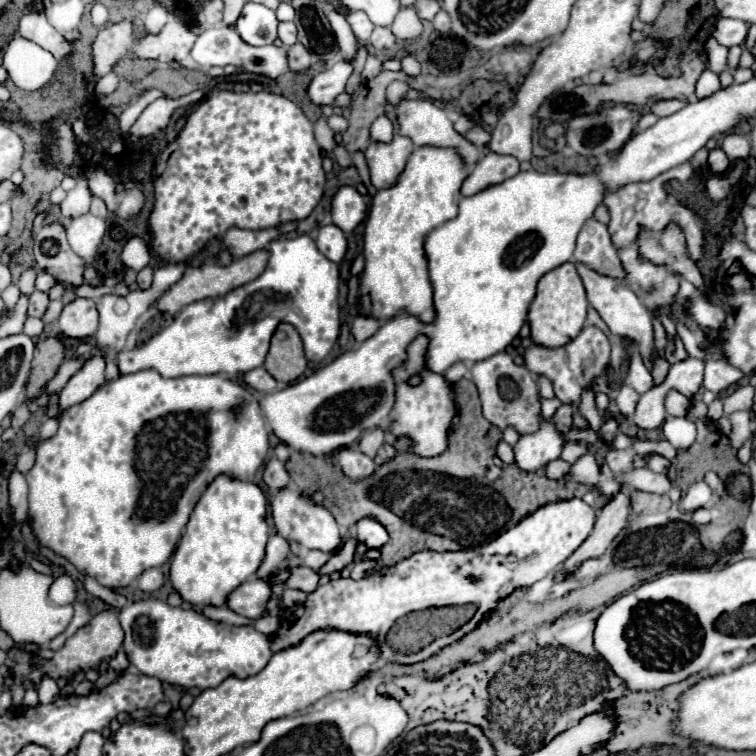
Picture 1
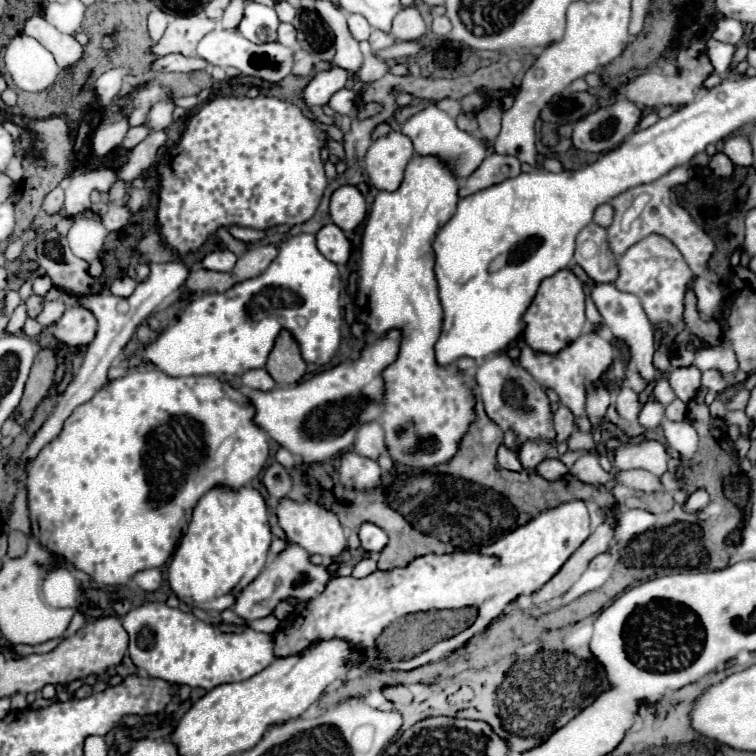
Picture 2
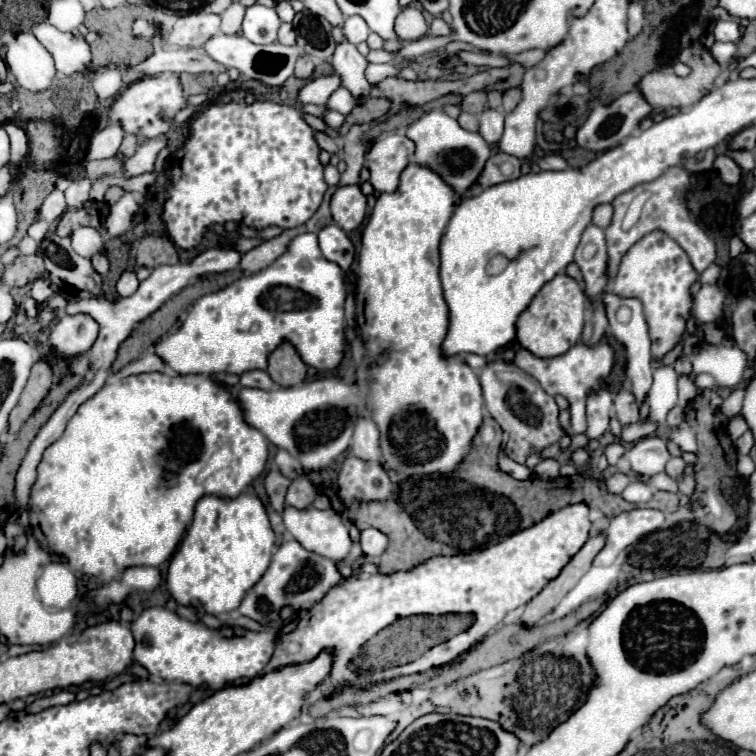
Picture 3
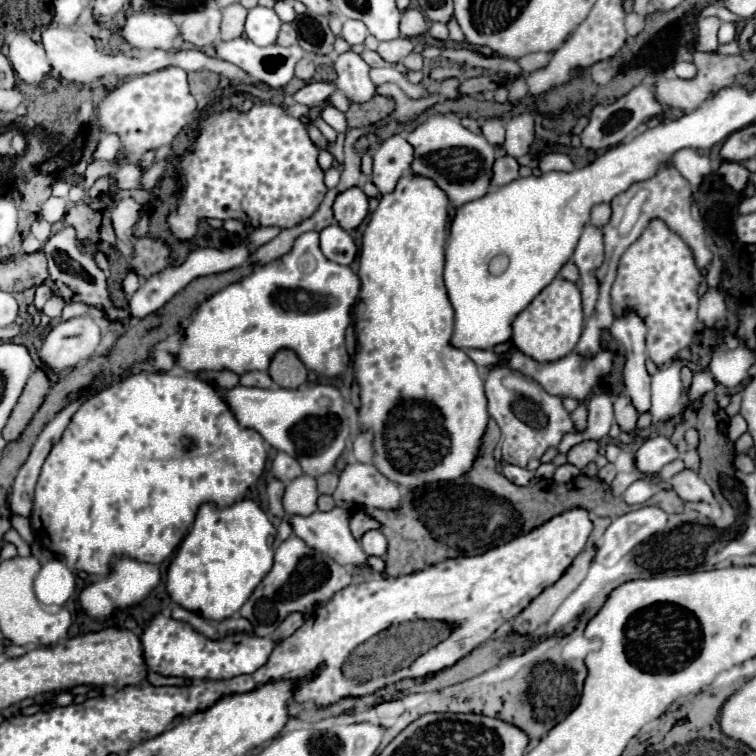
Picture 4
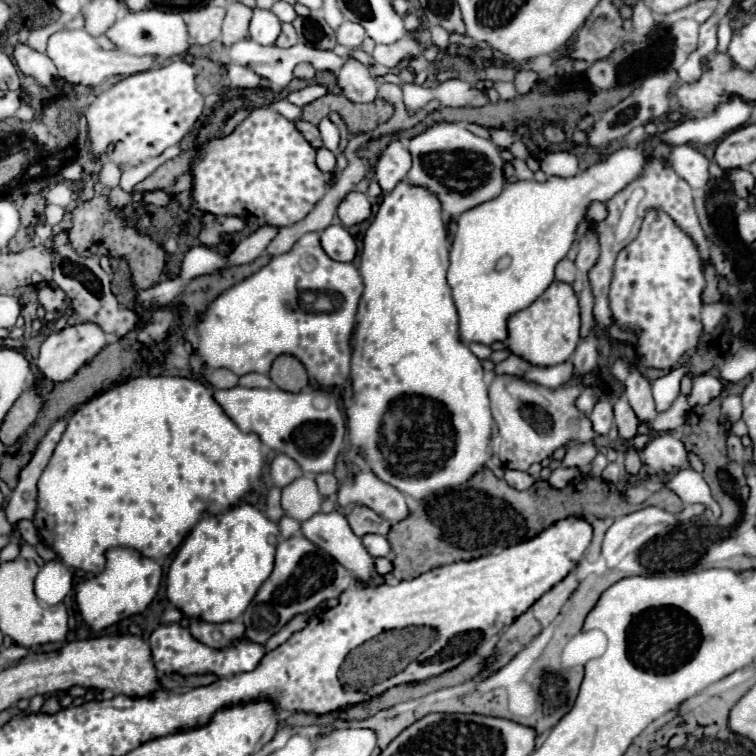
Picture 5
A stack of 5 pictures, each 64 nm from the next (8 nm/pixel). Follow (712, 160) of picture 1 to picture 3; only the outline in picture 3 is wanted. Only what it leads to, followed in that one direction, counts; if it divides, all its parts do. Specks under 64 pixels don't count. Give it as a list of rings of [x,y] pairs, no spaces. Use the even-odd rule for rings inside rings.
[[[718,156],[716,162],[714,162],[714,170],[718,172],[718,176],[720,176],[726,184],[736,186],[736,184],[740,182],[742,170],[740,170],[740,166],[738,166],[730,156]]]

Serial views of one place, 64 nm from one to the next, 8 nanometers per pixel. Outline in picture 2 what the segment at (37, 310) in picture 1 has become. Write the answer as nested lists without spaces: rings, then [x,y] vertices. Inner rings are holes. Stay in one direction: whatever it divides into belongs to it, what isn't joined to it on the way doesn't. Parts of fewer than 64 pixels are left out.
[[[32,294],[32,296],[28,298],[28,302],[26,302],[26,308],[28,308],[28,316],[30,316],[30,318],[36,318],[36,316],[40,314],[40,310],[44,308],[44,298]]]

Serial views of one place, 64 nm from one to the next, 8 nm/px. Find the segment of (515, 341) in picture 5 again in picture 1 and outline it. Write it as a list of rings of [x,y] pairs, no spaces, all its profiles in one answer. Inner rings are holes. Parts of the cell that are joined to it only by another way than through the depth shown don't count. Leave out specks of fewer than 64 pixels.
[[[566,262],[558,268],[554,268],[552,272],[544,274],[540,278],[538,294],[530,304],[528,324],[530,324],[532,342],[538,346],[544,346],[544,348],[560,348],[560,346],[568,344],[584,328],[586,310],[588,310],[586,290],[584,290],[584,284],[576,272],[576,266]]]

